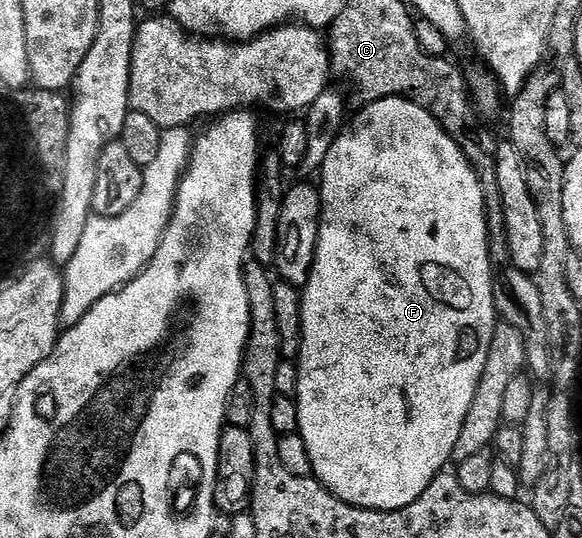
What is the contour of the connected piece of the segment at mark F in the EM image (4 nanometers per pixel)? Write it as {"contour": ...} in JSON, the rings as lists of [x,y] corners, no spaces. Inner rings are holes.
{"contour":[[[393,97],[387,100],[377,100],[376,103],[368,105],[365,121],[358,128],[350,127],[342,131],[337,141],[331,146],[327,158],[323,162],[319,173],[319,191],[321,193],[321,229],[317,239],[317,253],[315,262],[311,270],[311,278],[306,282],[301,292],[301,350],[299,359],[296,361],[297,373],[299,374],[299,390],[296,394],[297,413],[299,414],[299,426],[297,431],[307,442],[307,454],[311,454],[311,466],[313,467],[313,476],[319,481],[320,487],[329,491],[330,494],[338,496],[344,504],[350,504],[356,508],[370,508],[373,512],[398,512],[411,502],[415,502],[431,486],[431,482],[448,465],[452,458],[452,451],[455,448],[455,442],[459,442],[459,432],[463,428],[463,422],[466,421],[467,412],[474,401],[476,387],[479,386],[480,379],[483,378],[483,370],[487,364],[487,354],[491,350],[491,338],[493,331],[497,329],[499,317],[497,317],[497,308],[493,305],[493,275],[495,269],[492,260],[489,259],[489,224],[485,220],[485,199],[483,190],[479,186],[479,178],[475,170],[467,162],[467,158],[461,152],[461,147],[444,132],[419,106],[415,106],[410,100],[402,100],[400,97]]]}

